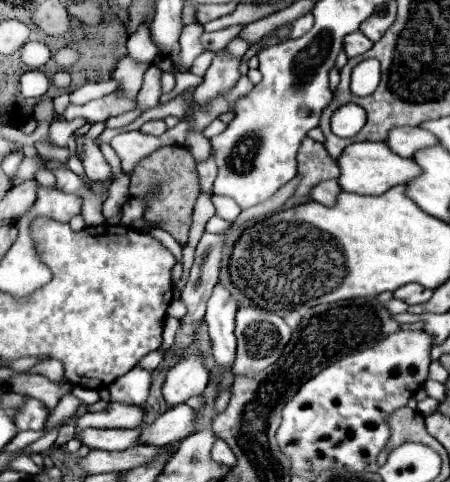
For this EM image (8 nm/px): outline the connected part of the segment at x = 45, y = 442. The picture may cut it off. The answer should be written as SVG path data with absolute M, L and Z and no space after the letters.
M59 428L48 432L48 434L44 434L40 440L36 440L34 444L30 444L28 448L24 448L24 450L22 450L22 452L18 452L18 454L28 454L28 452L38 452L38 454L42 454L42 452L46 452L46 450L54 444L54 440L57 439L58 432Z

